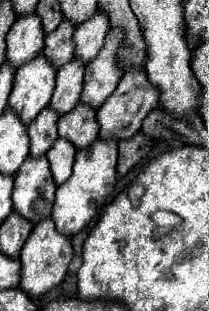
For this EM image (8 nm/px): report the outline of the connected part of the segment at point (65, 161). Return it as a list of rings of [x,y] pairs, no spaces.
[[[59,137],[53,145],[53,149],[49,149],[49,153],[45,157],[49,159],[49,167],[51,167],[55,183],[63,185],[69,179],[69,173],[73,167],[73,159],[75,159],[73,147],[69,145],[69,141]]]

